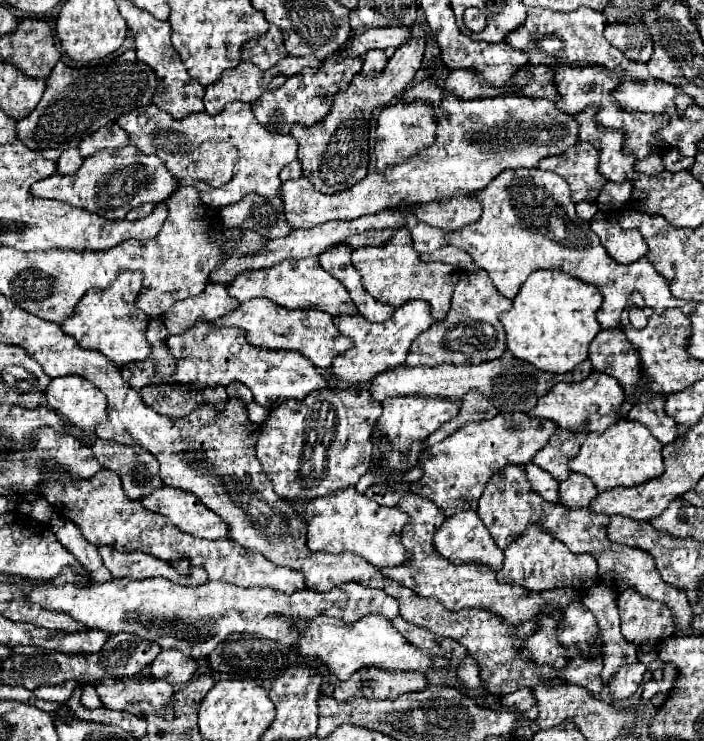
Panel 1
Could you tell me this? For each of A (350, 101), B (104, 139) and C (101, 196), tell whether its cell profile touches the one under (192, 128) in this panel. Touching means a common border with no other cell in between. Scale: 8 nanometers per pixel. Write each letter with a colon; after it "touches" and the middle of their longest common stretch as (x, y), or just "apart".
A: touches (297, 143)
B: touches (124, 130)
C: touches (158, 158)

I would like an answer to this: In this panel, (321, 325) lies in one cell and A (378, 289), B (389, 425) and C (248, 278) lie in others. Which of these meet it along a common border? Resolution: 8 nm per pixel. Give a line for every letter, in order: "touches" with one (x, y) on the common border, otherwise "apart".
A: apart
B: apart
C: touches (286, 307)

